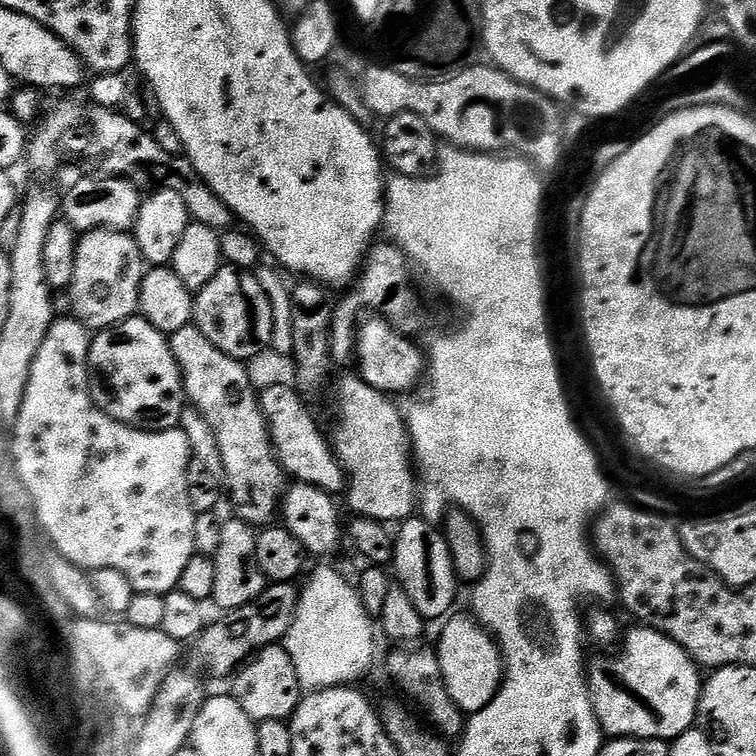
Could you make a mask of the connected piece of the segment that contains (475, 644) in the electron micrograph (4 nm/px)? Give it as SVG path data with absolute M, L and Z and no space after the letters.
M453 615L447 621L449 624L441 630L440 648L435 649L436 656L440 660L440 673L450 698L460 707L461 712L465 714L481 712L500 690L504 679L504 658L495 640L492 639L492 634L475 619L467 615L455 616Z

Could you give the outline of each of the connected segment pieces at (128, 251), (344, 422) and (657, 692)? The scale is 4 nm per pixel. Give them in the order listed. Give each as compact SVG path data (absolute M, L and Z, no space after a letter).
M109 228L83 233L76 242L74 278L67 289L73 299L71 315L93 333L104 332L137 315L145 271L144 256L138 250L135 235Z
M359 374L342 377L336 384L336 429L330 432L331 448L347 477L346 497L351 515L379 520L389 526L409 519L418 508L418 472L414 467L412 436L401 405L399 408L392 400L395 399L389 393L379 392Z
M647 626L635 627L629 632L627 629L619 651L615 654L600 654L593 664L591 661L587 665L588 689L594 706L594 714L600 723L600 731L608 738L665 742L677 740L687 728L697 723L702 687L701 669L689 656L687 650L678 642L671 640L669 636L664 636Z

